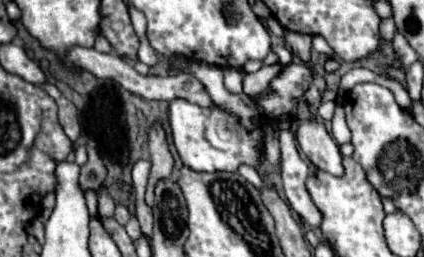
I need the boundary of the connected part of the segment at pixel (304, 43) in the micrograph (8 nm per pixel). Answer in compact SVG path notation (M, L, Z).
M286 30L284 34L286 38L286 44L292 48L292 52L302 60L302 62L308 62L310 60L310 50L312 50L312 38L308 34L300 34L300 32L292 32L292 30Z

